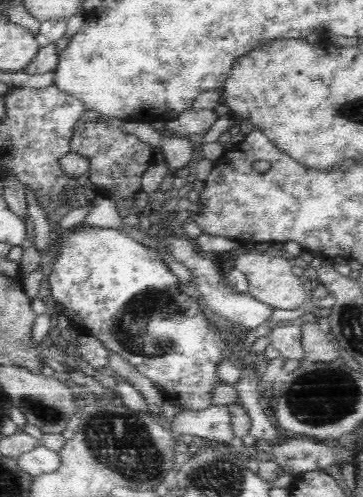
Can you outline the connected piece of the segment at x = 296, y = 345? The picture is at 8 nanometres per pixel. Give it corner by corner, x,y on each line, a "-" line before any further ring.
281,322
273,325
269,334
271,345
279,350
280,356
289,360
306,359
306,352
302,345
303,326

